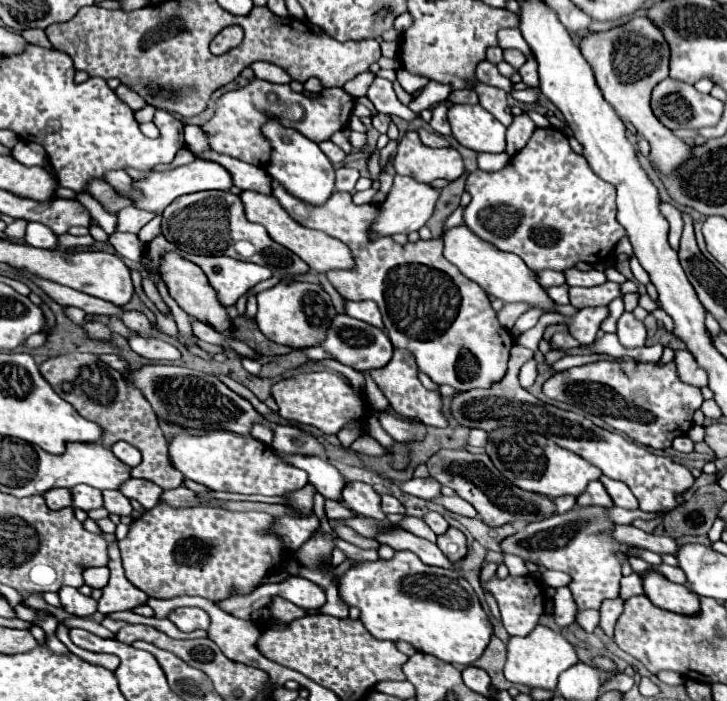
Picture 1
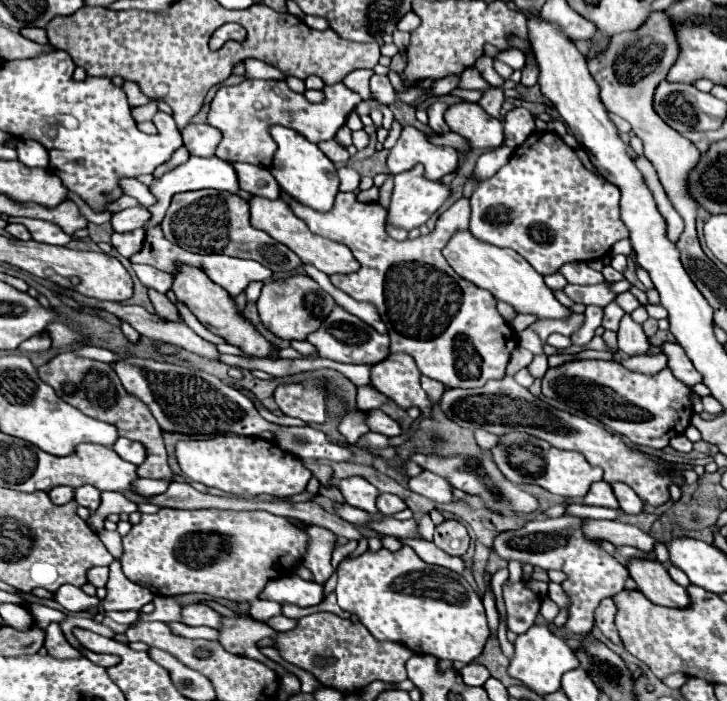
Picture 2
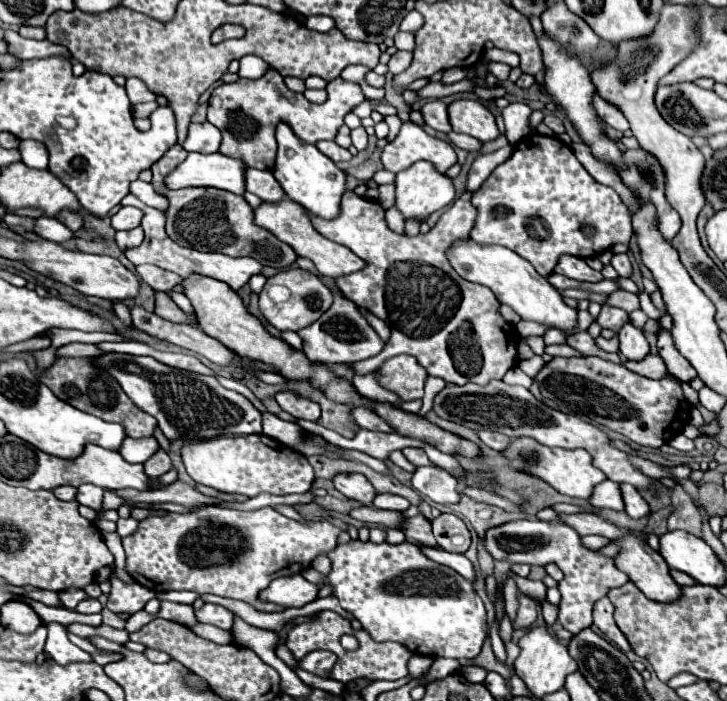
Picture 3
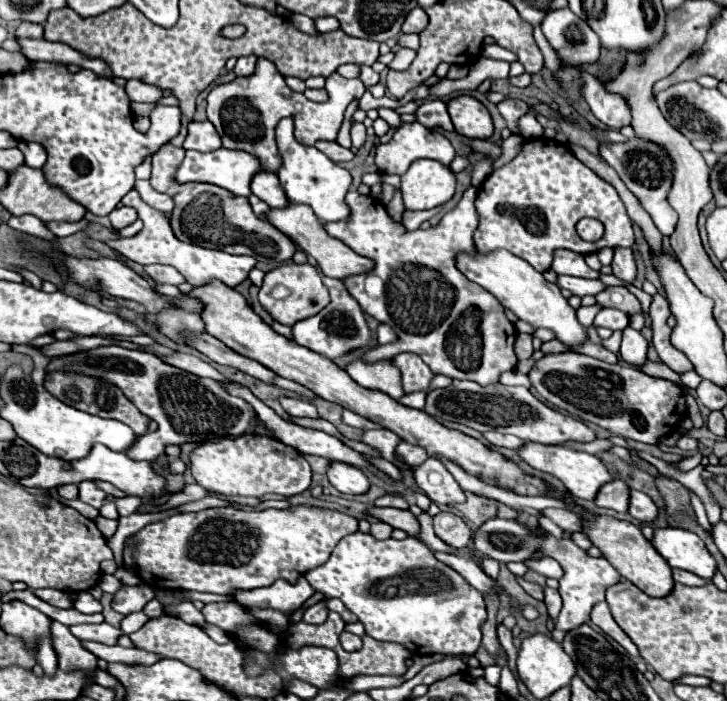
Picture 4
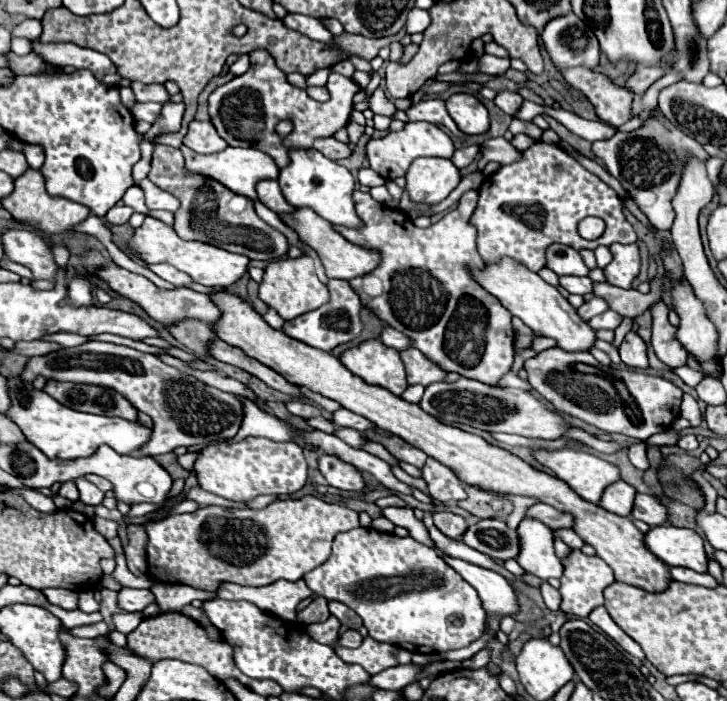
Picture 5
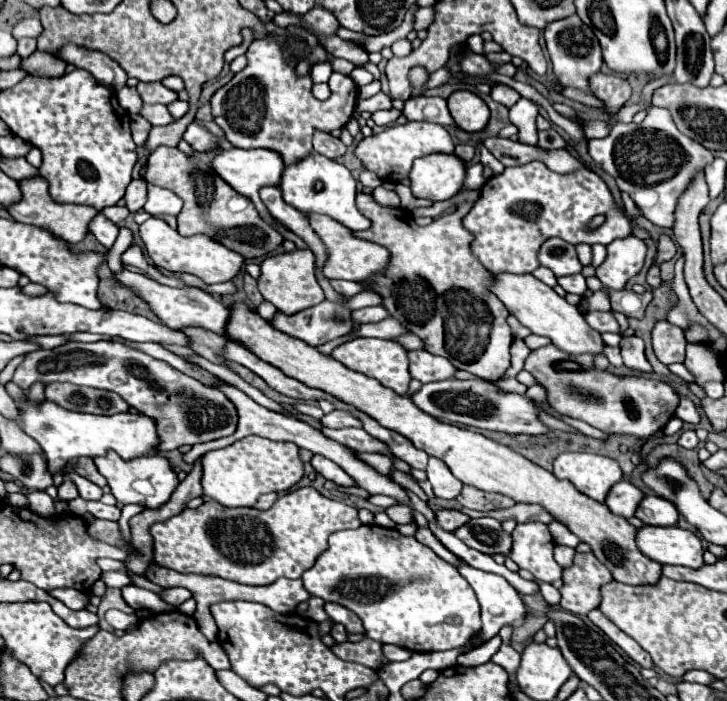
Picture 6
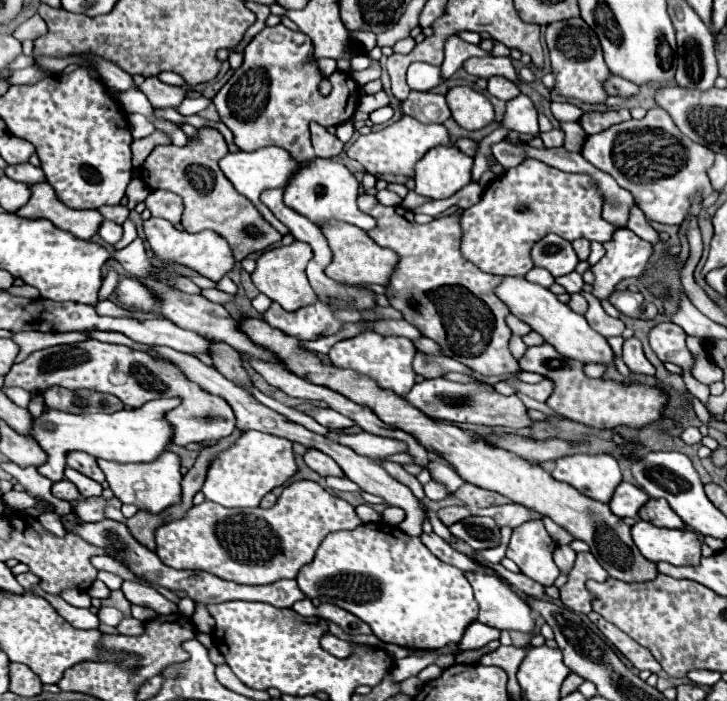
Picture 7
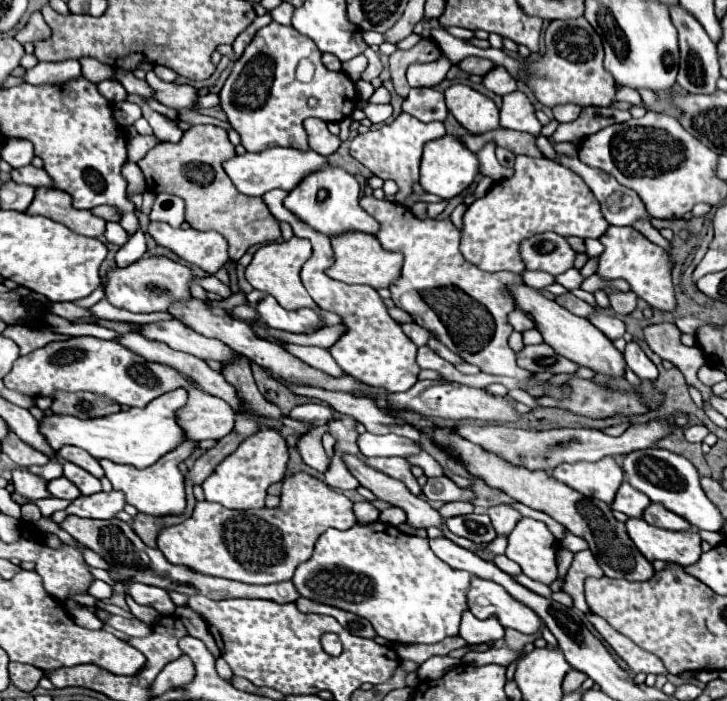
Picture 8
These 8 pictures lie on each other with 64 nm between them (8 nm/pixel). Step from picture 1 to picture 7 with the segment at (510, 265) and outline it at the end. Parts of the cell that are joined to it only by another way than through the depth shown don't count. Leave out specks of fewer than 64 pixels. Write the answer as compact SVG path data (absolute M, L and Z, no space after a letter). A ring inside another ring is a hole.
M506 278L496 288L496 296L502 302L506 302L506 306L510 308L510 312L514 316L518 316L526 324L530 324L532 330L536 330L562 356L580 360L582 364L604 364L606 368L612 368L614 366L616 354L612 352L608 340L604 336L600 336L598 332L592 332L592 328L588 328L586 318L580 316L580 314L576 314L576 312L572 312L548 288L542 288L538 284L526 282L524 278Z

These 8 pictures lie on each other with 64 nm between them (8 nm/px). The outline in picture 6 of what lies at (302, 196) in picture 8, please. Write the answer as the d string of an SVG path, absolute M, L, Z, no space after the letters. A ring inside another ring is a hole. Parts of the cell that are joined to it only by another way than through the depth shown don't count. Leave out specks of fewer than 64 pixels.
M312 152L308 158L288 166L284 170L284 180L280 182L282 196L286 204L294 206L304 214L326 214L334 220L342 222L350 230L368 230L370 220L356 208L356 180L352 178L350 170L326 156Z

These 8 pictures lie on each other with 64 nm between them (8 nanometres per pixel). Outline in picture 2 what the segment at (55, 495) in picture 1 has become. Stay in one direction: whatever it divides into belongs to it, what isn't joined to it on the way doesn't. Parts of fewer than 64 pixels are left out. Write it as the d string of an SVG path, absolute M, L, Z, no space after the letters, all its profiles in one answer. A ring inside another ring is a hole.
M56 486L48 494L52 496L54 504L66 504L66 502L70 502L74 498L74 490L70 486Z

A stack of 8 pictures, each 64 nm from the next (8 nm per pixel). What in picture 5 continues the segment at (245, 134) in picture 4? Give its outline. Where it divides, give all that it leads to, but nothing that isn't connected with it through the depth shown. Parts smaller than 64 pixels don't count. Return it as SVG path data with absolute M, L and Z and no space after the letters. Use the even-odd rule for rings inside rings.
M256 48L250 56L248 72L232 78L228 84L216 88L208 98L208 112L212 118L214 128L218 134L228 142L228 146L240 148L258 148L274 156L280 168L290 164L290 150L292 148L312 148L314 138L332 136L336 130L348 124L350 112L354 110L354 94L360 86L342 74L331 72L326 84L330 94L327 102L316 102L306 94L306 88L298 88L288 82L286 72L282 72L274 60L274 56L264 50ZM290 120L294 130L288 136L280 136L276 132L278 122Z

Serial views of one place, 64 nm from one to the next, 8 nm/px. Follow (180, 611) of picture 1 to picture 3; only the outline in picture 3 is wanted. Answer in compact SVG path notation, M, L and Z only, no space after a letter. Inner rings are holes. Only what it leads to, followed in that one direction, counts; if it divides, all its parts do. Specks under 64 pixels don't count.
M204 604L200 610L196 610L196 618L206 624L214 624L218 628L232 628L234 624L234 612L218 606L218 604Z

